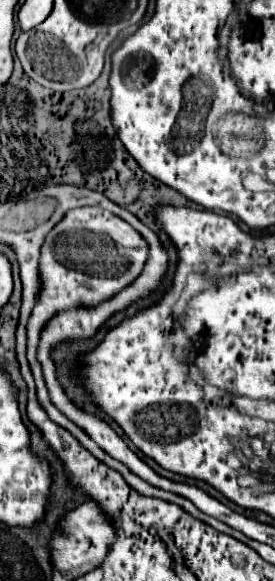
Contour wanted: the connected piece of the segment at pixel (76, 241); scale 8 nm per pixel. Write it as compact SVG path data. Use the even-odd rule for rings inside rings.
M80 207L72 209L66 219L62 219L44 241L40 255L40 275L44 275L44 291L40 293L40 303L34 307L28 321L28 362L38 389L38 401L50 419L68 429L94 457L98 457L100 447L88 437L86 431L70 423L70 419L50 401L42 367L36 359L38 339L44 327L60 311L72 311L76 307L98 307L104 301L118 295L122 289L132 285L132 281L144 271L148 261L148 243L146 239L124 219L112 215L102 207Z

